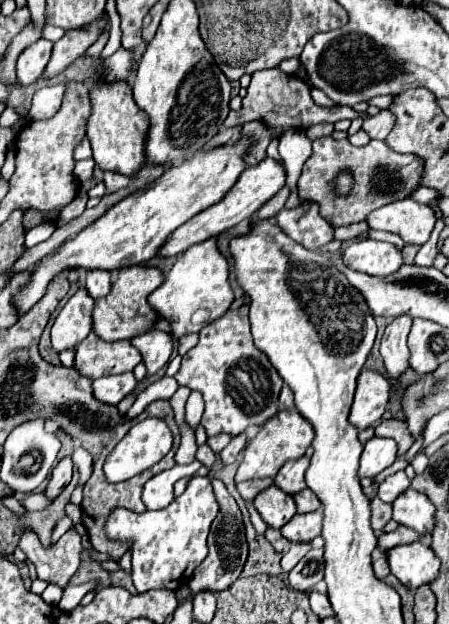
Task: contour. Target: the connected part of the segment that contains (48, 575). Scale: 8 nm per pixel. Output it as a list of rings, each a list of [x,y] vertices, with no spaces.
[[[71,527],[53,547],[45,549],[35,531],[25,529],[19,537],[19,547],[25,551],[27,559],[37,567],[37,577],[47,583],[67,585],[69,577],[79,567],[81,553],[81,535]]]

